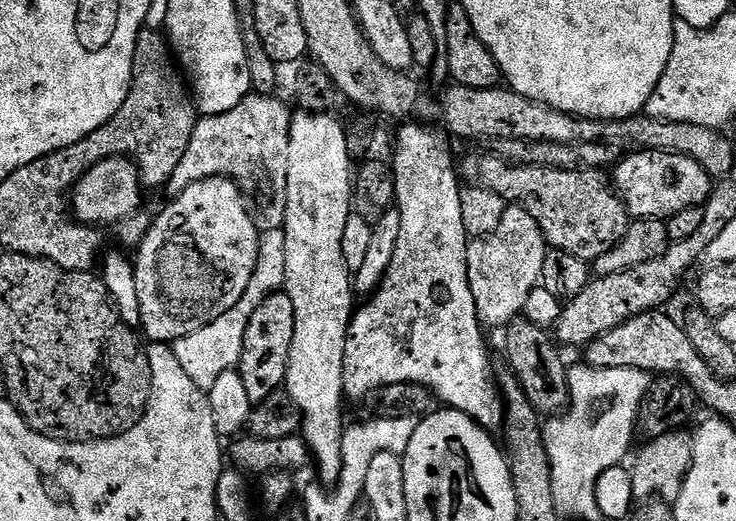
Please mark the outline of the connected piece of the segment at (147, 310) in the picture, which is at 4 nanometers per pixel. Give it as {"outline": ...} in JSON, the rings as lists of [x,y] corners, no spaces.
{"outline":[[[214,177],[202,182],[194,182],[186,190],[175,193],[171,198],[172,201],[165,206],[153,219],[152,224],[148,227],[146,238],[139,244],[137,256],[134,256],[134,267],[136,270],[136,281],[138,282],[138,306],[140,307],[140,328],[143,335],[152,342],[174,342],[178,338],[186,338],[186,334],[194,334],[194,330],[202,330],[202,326],[206,326],[210,322],[214,322],[214,318],[222,318],[222,314],[226,314],[226,310],[230,310],[230,306],[234,306],[234,302],[238,302],[242,298],[246,286],[250,286],[250,274],[254,274],[254,266],[258,262],[258,254],[260,253],[261,229],[258,227],[257,221],[252,221],[252,216],[248,213],[248,204],[244,201],[244,193],[240,184],[226,177]]]}

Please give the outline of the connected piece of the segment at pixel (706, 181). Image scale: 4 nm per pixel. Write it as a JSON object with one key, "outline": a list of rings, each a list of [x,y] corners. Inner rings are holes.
{"outline":[[[633,152],[633,156],[625,155],[614,168],[614,187],[628,208],[629,217],[638,220],[664,220],[678,214],[678,210],[698,208],[708,201],[714,180],[705,168],[694,162],[694,158],[686,158],[677,152]]]}

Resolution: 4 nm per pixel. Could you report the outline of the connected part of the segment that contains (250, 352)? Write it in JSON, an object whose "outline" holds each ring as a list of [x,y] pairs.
{"outline":[[[281,290],[270,294],[254,315],[250,318],[250,326],[246,326],[246,338],[242,342],[242,358],[238,365],[238,371],[242,383],[246,386],[246,394],[250,394],[250,402],[253,406],[260,404],[270,394],[281,391],[285,387],[284,379],[290,362],[290,346],[294,342],[294,302],[290,302],[288,293]]]}

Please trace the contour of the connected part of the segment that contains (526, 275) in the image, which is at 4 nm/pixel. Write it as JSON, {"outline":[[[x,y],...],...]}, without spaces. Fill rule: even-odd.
{"outline":[[[519,206],[505,207],[494,234],[477,236],[469,243],[468,281],[481,325],[503,329],[523,313],[526,298],[541,283],[542,266],[549,251],[538,222]]]}

